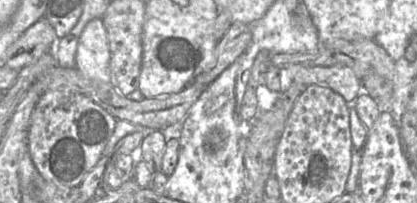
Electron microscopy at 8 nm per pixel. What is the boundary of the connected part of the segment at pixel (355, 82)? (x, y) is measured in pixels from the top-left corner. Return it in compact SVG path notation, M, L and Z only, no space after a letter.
M294 65L279 69L279 77L282 93L293 84L305 86L317 84L332 89L350 102L364 92L361 80L347 66L303 67Z

